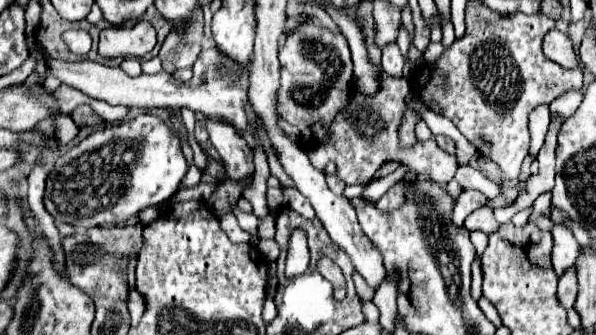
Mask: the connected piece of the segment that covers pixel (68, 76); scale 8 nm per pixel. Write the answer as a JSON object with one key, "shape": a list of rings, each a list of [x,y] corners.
{"shape":[[[217,48],[203,50],[193,66],[193,78],[189,82],[179,82],[167,72],[159,72],[155,76],[141,74],[137,78],[127,76],[121,68],[111,68],[93,60],[79,60],[79,62],[63,62],[63,60],[45,60],[37,68],[37,74],[45,76],[55,74],[63,84],[73,86],[95,100],[105,100],[109,104],[123,104],[129,108],[181,108],[189,106],[193,112],[201,112],[211,118],[227,118],[231,124],[235,124],[239,130],[247,128],[247,88],[249,88],[249,72],[239,74],[239,66],[231,62],[229,58],[223,58]]]}

